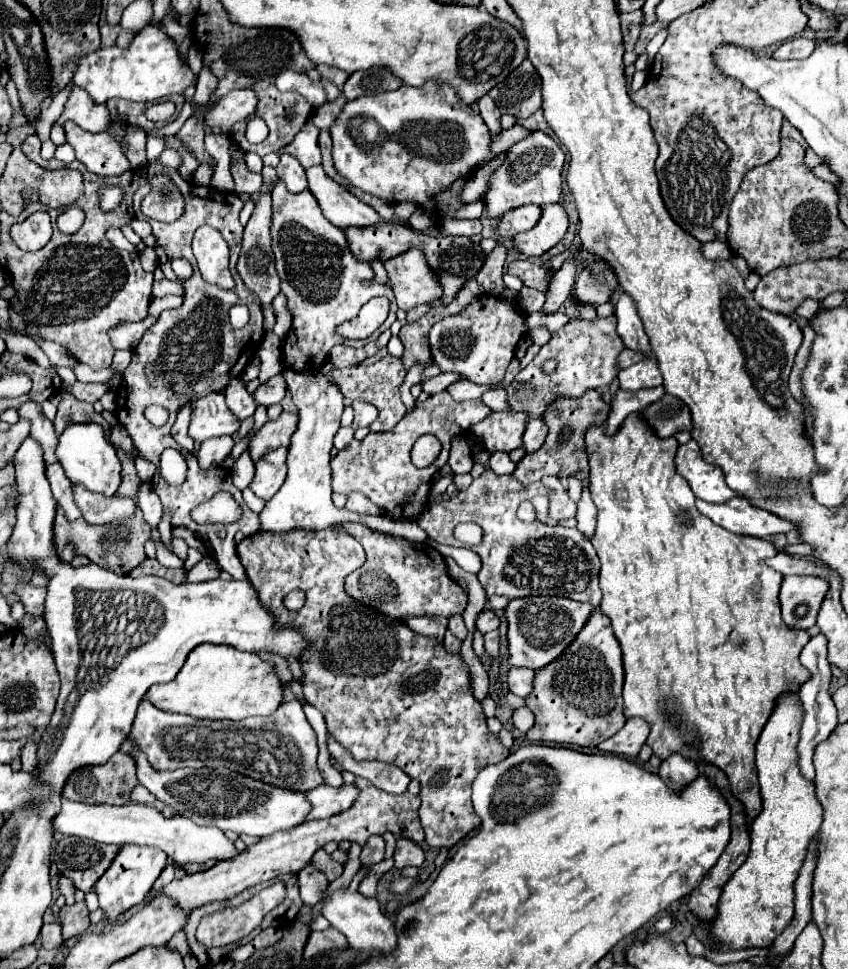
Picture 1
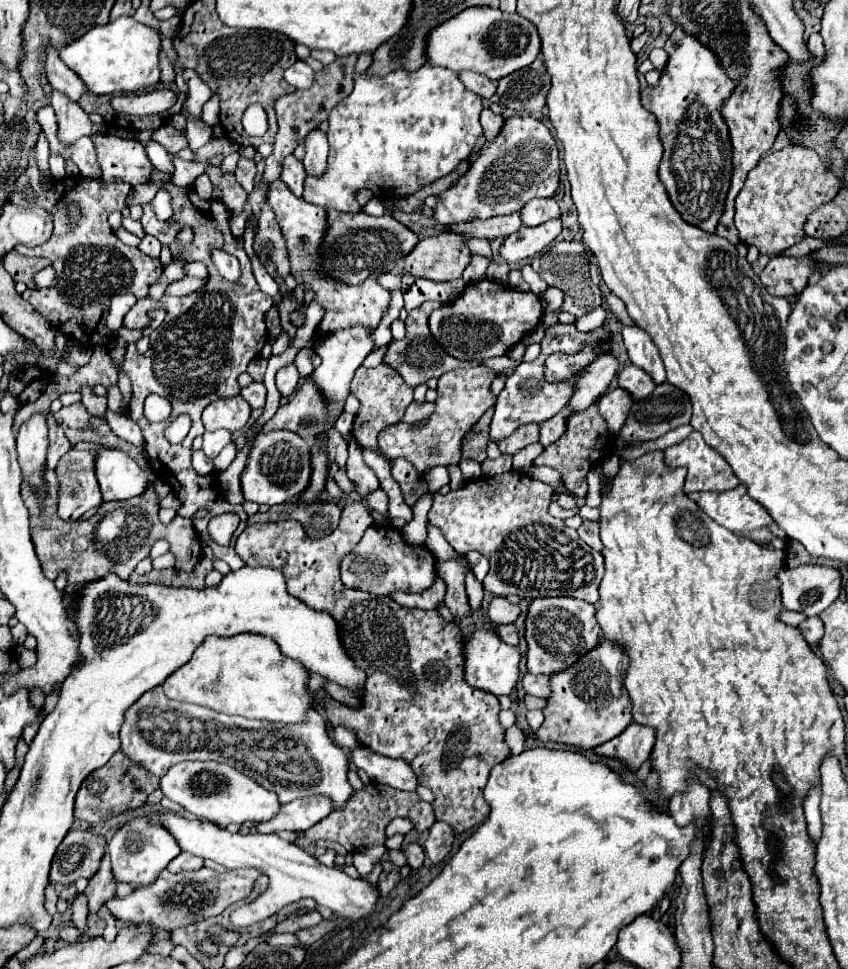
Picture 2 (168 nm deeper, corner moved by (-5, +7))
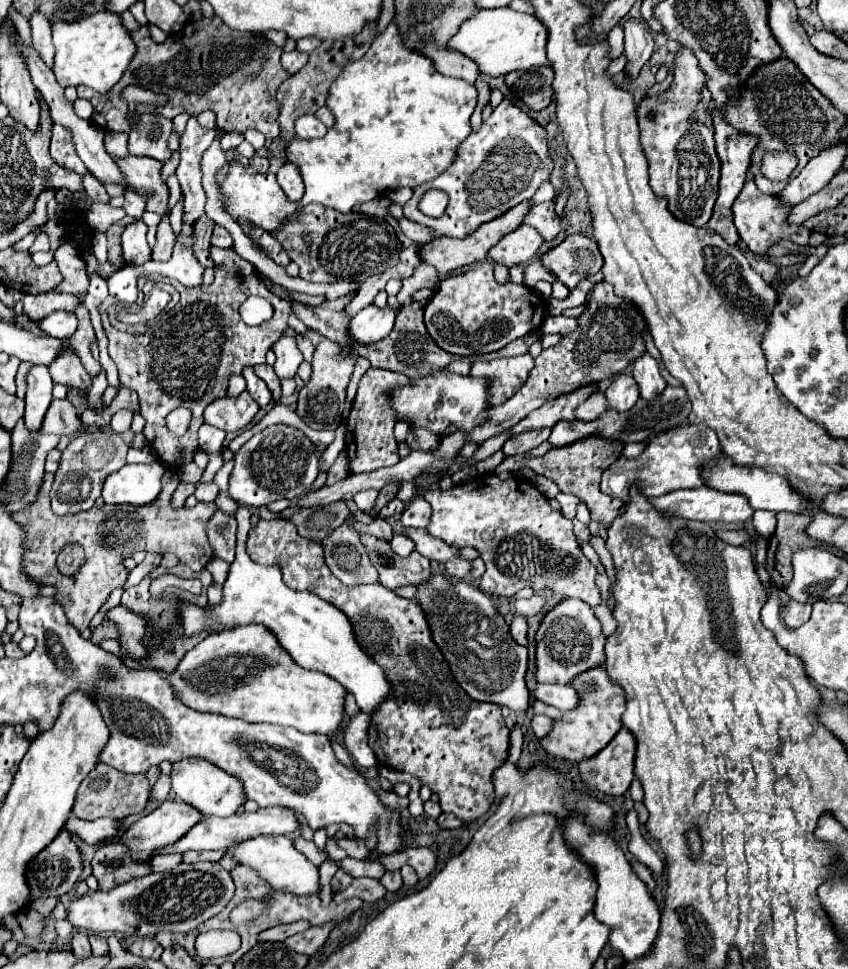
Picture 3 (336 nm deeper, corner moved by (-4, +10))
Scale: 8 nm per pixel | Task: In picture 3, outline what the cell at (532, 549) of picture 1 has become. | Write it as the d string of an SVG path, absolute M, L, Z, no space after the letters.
M480 475L470 483L452 487L450 491L428 489L424 493L424 499L432 505L432 519L426 527L426 533L430 533L436 539L442 539L450 547L460 549L470 545L480 551L486 563L486 573L480 579L484 593L512 597L520 589L532 587L536 593L544 593L550 589L564 597L582 599L590 607L602 603L600 589L596 585L596 569L578 547L576 537L572 533L572 521L564 519L562 515L554 515L554 511L548 505L548 499L532 483L516 477L502 481L496 475Z

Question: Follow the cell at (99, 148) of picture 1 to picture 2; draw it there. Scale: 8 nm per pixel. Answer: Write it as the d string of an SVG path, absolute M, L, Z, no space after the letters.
M93 134L91 138L105 182L129 182L131 186L137 186L149 180L153 164L141 142L113 134Z

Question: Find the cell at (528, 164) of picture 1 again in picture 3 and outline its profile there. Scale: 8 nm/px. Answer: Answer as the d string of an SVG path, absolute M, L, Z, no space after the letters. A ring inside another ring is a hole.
M504 99L494 107L492 115L482 121L480 131L472 131L464 143L456 149L452 165L436 179L422 183L414 189L414 195L404 205L404 217L432 229L432 237L456 237L464 239L476 231L482 223L492 221L512 209L514 205L532 199L536 189L550 179L552 159L548 155L546 131L528 113ZM428 189L442 189L448 193L450 203L442 217L432 219L418 211L418 201Z

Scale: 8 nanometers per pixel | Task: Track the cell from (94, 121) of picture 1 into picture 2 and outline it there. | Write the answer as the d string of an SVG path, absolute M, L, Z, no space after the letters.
M49 48L47 50L47 62L45 62L45 74L49 76L49 82L55 90L63 92L69 100L79 102L85 94L89 94L89 88L85 86L85 82L81 82L81 78L77 78L77 74L73 74L73 70L69 70L57 50Z

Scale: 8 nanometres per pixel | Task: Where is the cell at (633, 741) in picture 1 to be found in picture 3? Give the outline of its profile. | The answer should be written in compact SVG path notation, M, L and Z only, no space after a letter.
M620 729L598 755L578 765L584 785L608 797L624 795L634 779L634 753L636 741L632 733Z

